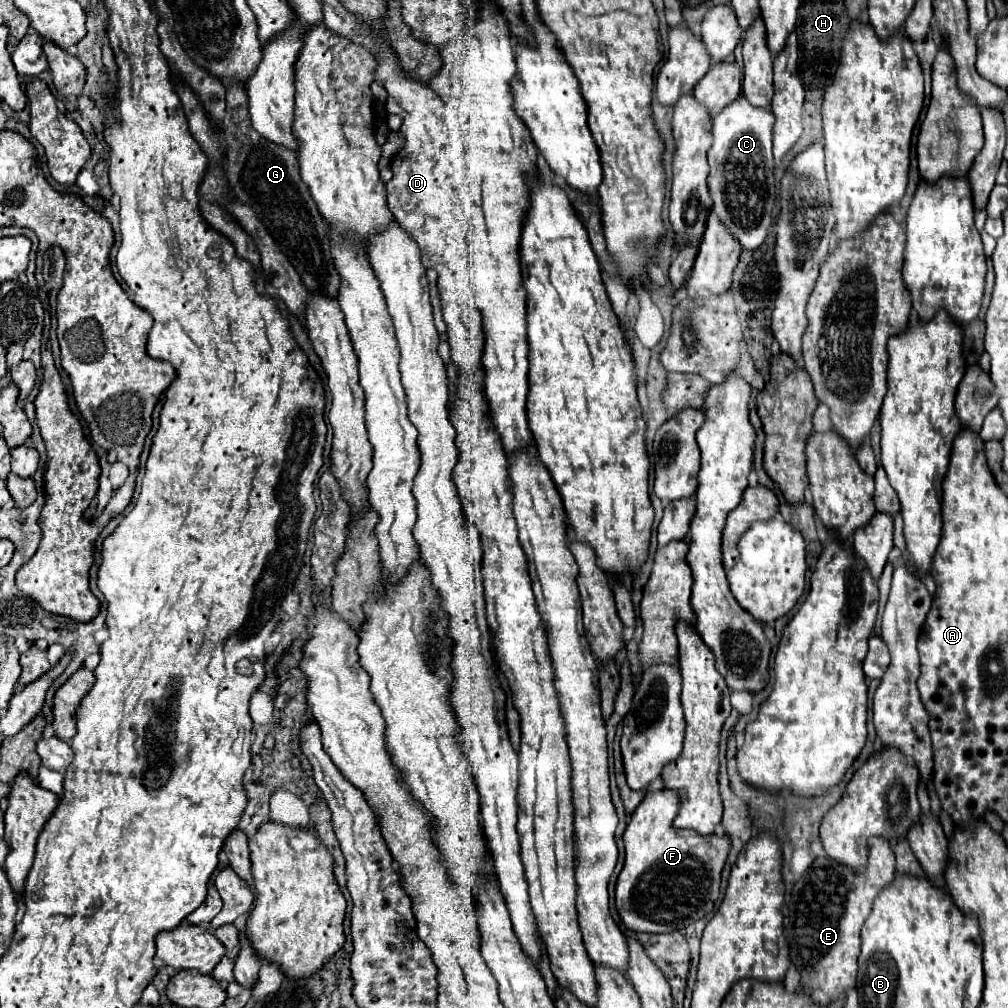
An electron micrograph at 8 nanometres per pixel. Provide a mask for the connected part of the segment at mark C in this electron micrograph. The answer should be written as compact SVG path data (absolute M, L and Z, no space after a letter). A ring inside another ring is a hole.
M740 96L712 120L714 142L708 150L708 190L714 200L712 212L740 242L742 250L756 250L772 226L776 204L776 180L772 160L772 126L770 110L758 110Z

